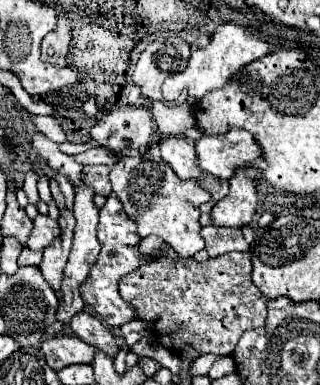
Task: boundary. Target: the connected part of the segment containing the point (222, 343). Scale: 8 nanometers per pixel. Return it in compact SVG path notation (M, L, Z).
M229 252L205 262L157 256L121 278L119 294L135 308L137 320L153 324L157 344L189 360L207 352L233 354L241 334L265 326L267 318L267 298L251 282L247 252Z

